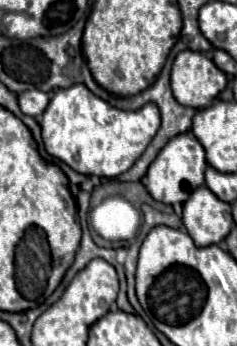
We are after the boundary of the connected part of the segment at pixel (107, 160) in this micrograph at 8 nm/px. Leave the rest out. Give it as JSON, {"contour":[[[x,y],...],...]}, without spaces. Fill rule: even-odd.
{"contour":[[[73,84],[69,88],[55,90],[47,110],[43,112],[41,130],[43,130],[45,150],[51,156],[63,160],[75,172],[95,174],[99,178],[115,178],[115,176],[127,172],[135,164],[135,160],[143,154],[143,150],[151,142],[151,138],[157,134],[157,130],[159,130],[159,108],[157,108],[157,104],[149,102],[139,110],[119,110],[119,108],[111,106],[109,102],[101,100],[99,96],[91,94],[91,90],[85,84]]]}

